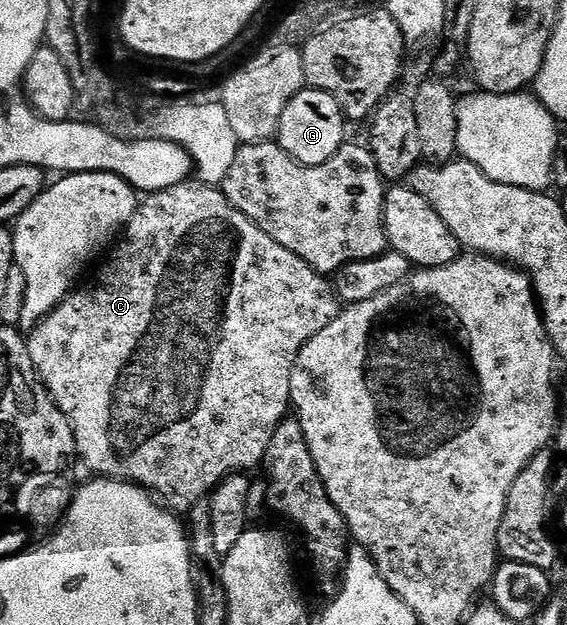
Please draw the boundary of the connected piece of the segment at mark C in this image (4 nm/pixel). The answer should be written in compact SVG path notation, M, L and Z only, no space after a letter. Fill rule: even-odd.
M201 182L177 184L168 190L149 193L139 203L138 209L134 211L134 217L127 222L120 239L109 249L108 255L110 257L99 266L98 273L94 276L94 281L87 288L82 288L83 286L75 287L74 291L69 296L65 296L36 327L29 329L26 341L28 354L32 354L34 368L42 379L42 384L50 391L54 404L70 419L80 460L83 460L94 471L94 474L97 474L99 477L125 480L128 484L136 484L138 487L146 489L147 492L157 497L169 511L175 514L186 514L189 513L190 509L196 507L197 504L203 503L210 493L213 492L214 487L225 476L249 473L251 471L249 468L254 468L257 464L259 467L265 461L266 451L272 442L272 434L276 434L276 430L281 426L283 420L287 419L288 413L292 408L290 402L290 383L292 382L294 363L297 362L300 350L306 343L316 334L320 334L320 330L324 330L324 326L328 326L328 322L332 322L338 317L340 311L338 294L334 290L333 283L323 273L312 270L312 266L308 266L308 262L304 262L296 254L292 254L292 250L284 250L284 246L280 246L280 242L276 242L276 238L264 234L264 230L260 230L260 226L256 226L256 222L252 222L247 216L240 214L240 210L236 210L236 206L232 206L232 202L228 202L228 198L222 193L221 187Z

